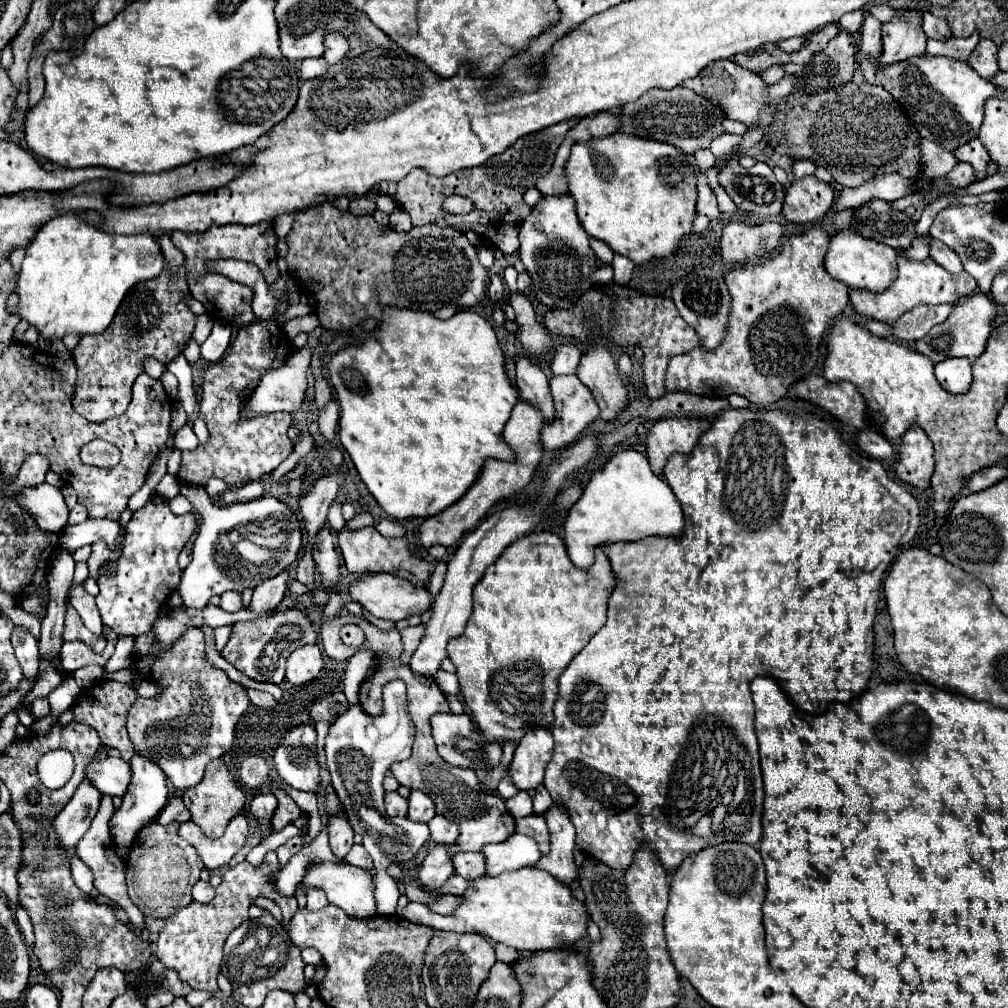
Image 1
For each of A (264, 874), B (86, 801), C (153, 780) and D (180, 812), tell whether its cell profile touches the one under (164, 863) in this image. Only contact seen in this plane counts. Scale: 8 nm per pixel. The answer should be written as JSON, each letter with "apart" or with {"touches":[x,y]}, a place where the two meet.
{"A":{"touches":[179,908]},"B":"apart","C":{"touches":[140,830]},"D":{"touches":[166,824]}}

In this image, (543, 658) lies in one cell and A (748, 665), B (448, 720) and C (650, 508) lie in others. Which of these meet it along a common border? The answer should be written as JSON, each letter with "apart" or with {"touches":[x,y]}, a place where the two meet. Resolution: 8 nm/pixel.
{"A":{"touches":[600,627]},"B":{"touches":[480,729]},"C":{"touches":[573,562]}}

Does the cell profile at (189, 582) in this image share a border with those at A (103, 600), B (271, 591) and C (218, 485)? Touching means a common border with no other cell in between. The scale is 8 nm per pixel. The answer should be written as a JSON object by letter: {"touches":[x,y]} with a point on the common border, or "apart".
{"A":{"touches":[179,580]},"B":{"touches":[269,578]},"C":{"touches":[209,496]}}

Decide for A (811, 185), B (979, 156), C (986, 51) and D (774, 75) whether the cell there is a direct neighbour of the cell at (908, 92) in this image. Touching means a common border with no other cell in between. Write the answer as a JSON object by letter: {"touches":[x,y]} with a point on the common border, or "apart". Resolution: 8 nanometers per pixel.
{"A":"apart","B":{"touches":[965,144]},"C":{"touches":[976,71]},"D":"apart"}

